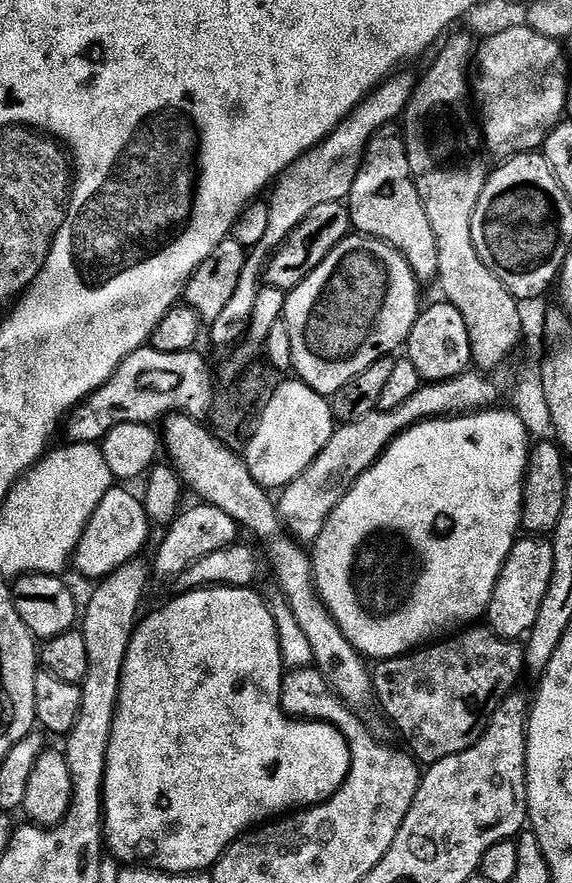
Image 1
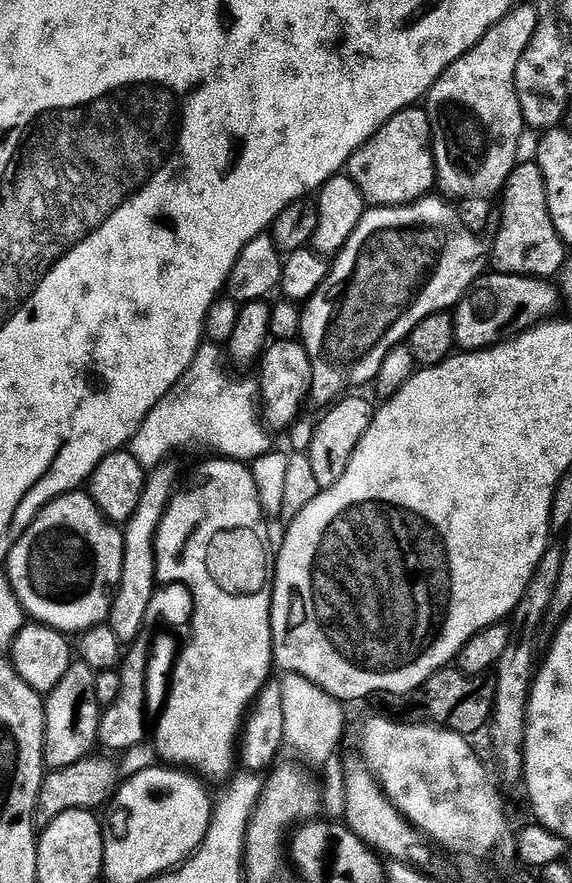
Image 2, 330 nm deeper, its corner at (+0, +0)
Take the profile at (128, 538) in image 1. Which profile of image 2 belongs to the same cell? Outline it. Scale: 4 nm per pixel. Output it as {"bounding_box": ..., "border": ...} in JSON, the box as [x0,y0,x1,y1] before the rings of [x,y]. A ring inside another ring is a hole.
{"bounding_box":[6,490,123,634],"border":[[[77,490],[54,498],[37,514],[31,526],[12,545],[6,578],[12,583],[21,608],[35,623],[65,634],[79,634],[107,621],[112,612],[112,598],[120,587],[123,561],[123,531],[102,515],[87,491]]]}

